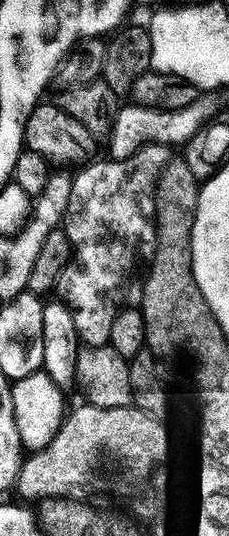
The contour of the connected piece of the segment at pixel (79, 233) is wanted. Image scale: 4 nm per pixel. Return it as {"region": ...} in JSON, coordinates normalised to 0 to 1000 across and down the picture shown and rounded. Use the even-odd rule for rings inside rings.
{"region":[[[712,267],[624,271],[550,297],[459,293],[445,295],[445,304],[393,300],[314,328],[310,368],[293,375],[275,410],[275,425],[314,461],[314,481],[249,521],[240,549],[249,547],[245,556],[306,580],[328,618],[362,618],[362,621],[336,621],[336,631],[376,647],[454,647],[485,629],[485,606],[415,606],[406,629],[389,621],[397,599],[432,603],[424,580],[406,580],[406,595],[397,595],[397,573],[432,573],[432,569],[371,569],[371,565],[432,565],[432,509],[590,509],[581,498],[607,476],[633,472],[651,483],[668,479],[668,463],[686,455],[686,446],[659,446],[659,425],[677,420],[633,416],[624,409],[633,386],[607,386],[607,379],[624,371],[651,371],[681,356],[686,332],[699,330],[703,317],[738,306],[747,295],[738,282],[742,276]]]}

